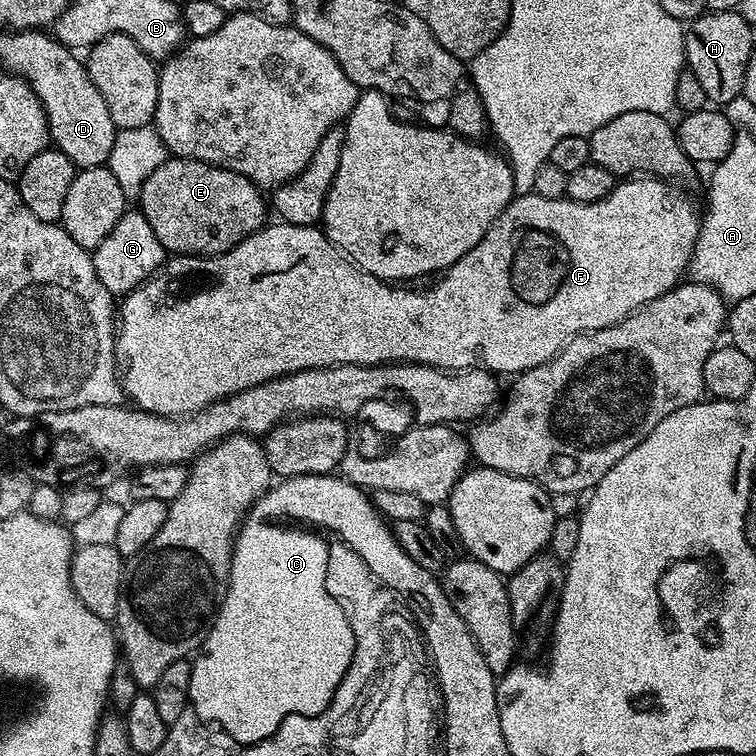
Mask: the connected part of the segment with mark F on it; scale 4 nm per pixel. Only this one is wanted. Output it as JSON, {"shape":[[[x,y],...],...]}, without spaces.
{"shape":[[[624,178],[617,183],[616,189],[606,194],[606,198],[589,204],[567,198],[551,200],[548,196],[536,196],[537,194],[517,195],[508,205],[508,209],[492,223],[482,242],[478,242],[478,246],[474,246],[474,250],[467,252],[461,260],[454,262],[452,267],[437,279],[441,280],[433,288],[424,288],[421,292],[415,292],[412,286],[397,286],[364,272],[340,249],[333,246],[323,231],[316,226],[307,228],[283,222],[269,223],[253,236],[246,237],[229,252],[223,252],[221,256],[173,255],[165,259],[160,269],[147,282],[139,284],[134,291],[119,301],[116,355],[122,369],[122,387],[127,399],[144,412],[153,412],[156,416],[183,418],[250,386],[258,386],[262,382],[291,372],[301,372],[307,368],[329,368],[335,364],[411,362],[449,370],[475,368],[479,365],[493,374],[529,372],[539,364],[553,360],[573,336],[617,324],[618,321],[625,320],[630,313],[637,312],[643,304],[650,303],[654,298],[666,294],[681,283],[682,277],[688,271],[688,263],[700,233],[702,216],[699,211],[696,213],[691,198],[680,188],[683,187],[659,178]]]}

